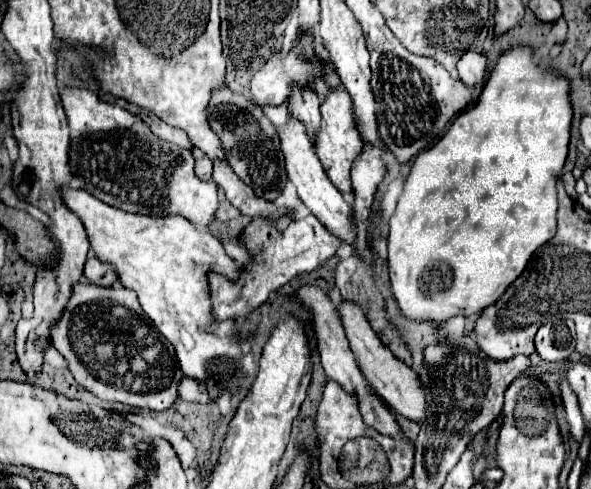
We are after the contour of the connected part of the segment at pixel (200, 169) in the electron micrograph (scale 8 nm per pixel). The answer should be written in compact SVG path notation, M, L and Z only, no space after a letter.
M191 148L191 154L195 158L195 174L197 174L197 178L207 182L211 178L211 170L213 170L211 158L207 158L199 148Z

